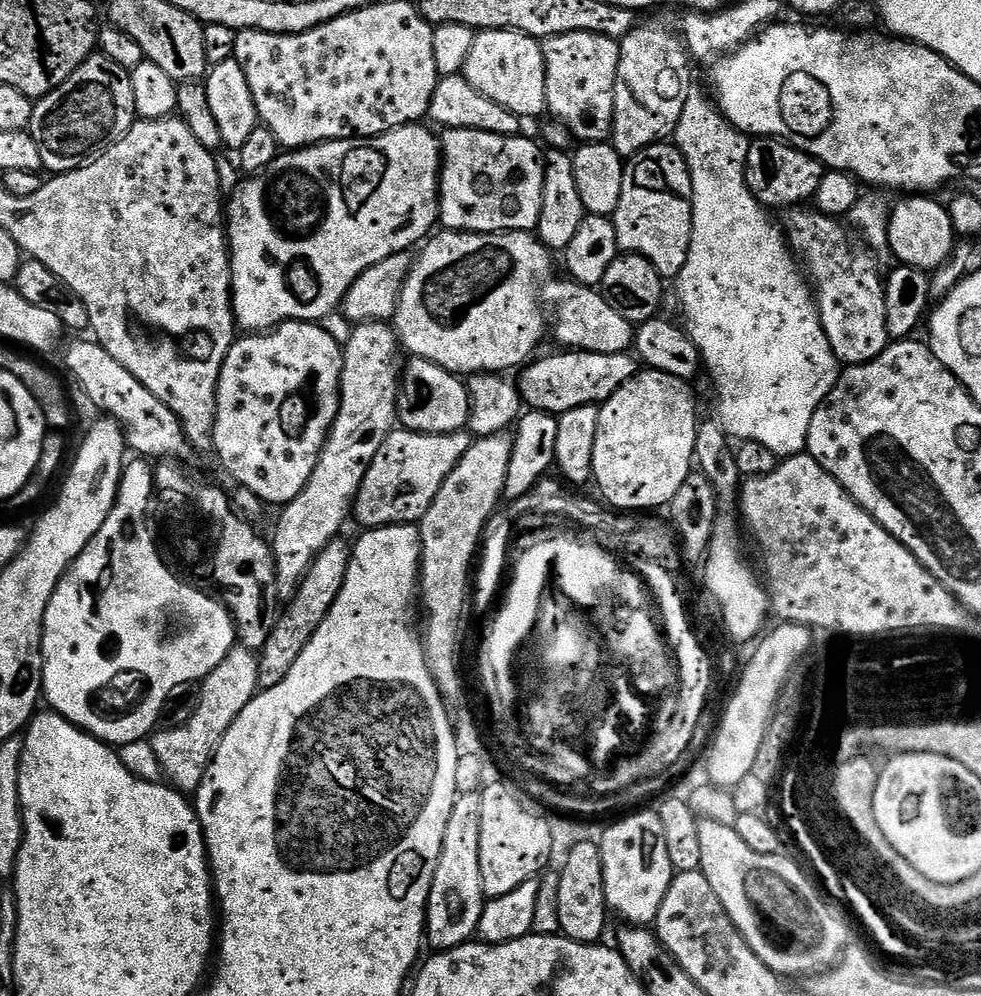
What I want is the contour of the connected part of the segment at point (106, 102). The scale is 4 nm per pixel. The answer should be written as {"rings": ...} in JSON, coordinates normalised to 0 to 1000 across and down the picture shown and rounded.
{"rings":[[[95,54],[63,86],[36,101],[31,132],[39,143],[45,169],[60,175],[85,169],[103,157],[135,130],[140,119],[134,71],[112,62],[112,58]]]}

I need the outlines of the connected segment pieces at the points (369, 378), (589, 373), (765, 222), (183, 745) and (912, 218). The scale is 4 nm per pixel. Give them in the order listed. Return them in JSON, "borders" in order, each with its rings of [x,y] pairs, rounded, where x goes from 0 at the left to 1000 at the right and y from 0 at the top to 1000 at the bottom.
{"borders":[[[[391,323],[364,325],[358,330],[359,338],[350,346],[351,370],[347,373],[347,411],[334,442],[326,457],[320,476],[312,484],[308,496],[284,511],[285,519],[281,522],[281,535],[275,538],[277,559],[281,565],[281,591],[287,600],[302,597],[302,589],[310,583],[315,568],[335,544],[348,537],[347,529],[351,521],[356,521],[358,508],[367,488],[373,480],[373,472],[381,464],[381,456],[389,452],[389,444],[401,433],[405,425],[404,396],[408,393],[410,381],[410,346],[401,330]]],[[[579,351],[574,355],[576,357],[555,357],[551,361],[543,360],[529,374],[531,378],[528,395],[531,403],[539,411],[570,416],[585,408],[611,407],[623,400],[626,392],[642,384],[642,380],[646,380],[650,372],[649,358],[640,353],[614,355]]],[[[712,84],[703,87],[699,104],[697,104],[685,141],[693,154],[697,156],[705,180],[705,242],[699,259],[699,267],[695,267],[692,277],[688,278],[687,285],[689,285],[690,295],[693,296],[693,305],[697,308],[697,317],[701,320],[701,325],[699,324],[701,337],[712,347],[717,368],[720,373],[726,377],[726,382],[730,385],[730,398],[734,401],[734,407],[731,408],[731,416],[729,415],[729,417],[743,439],[750,441],[751,438],[751,443],[772,442],[777,444],[777,448],[789,452],[789,456],[796,460],[817,457],[824,448],[826,420],[830,420],[834,408],[846,396],[846,392],[852,386],[854,377],[854,362],[852,356],[848,354],[848,348],[842,339],[842,331],[836,322],[836,311],[833,309],[830,300],[829,286],[822,280],[821,274],[818,272],[807,250],[803,248],[796,226],[792,222],[790,225],[783,218],[786,216],[767,198],[767,192],[760,187],[758,182],[758,161],[762,158],[766,140],[759,134],[747,128],[735,115],[734,109],[731,108],[727,99]]],[[[239,650],[226,665],[205,686],[202,713],[189,730],[162,732],[153,741],[131,747],[121,748],[122,764],[145,783],[155,783],[155,753],[168,777],[170,784],[189,797],[199,796],[205,788],[206,781],[212,772],[213,765],[219,759],[220,751],[233,731],[242,723],[243,717],[250,712],[264,694],[264,662],[262,656],[252,655],[247,650]]],[[[930,195],[925,199],[918,200],[922,202],[917,206],[914,204],[908,210],[908,217],[905,220],[906,246],[909,248],[910,254],[918,266],[927,269],[953,271],[961,267],[970,257],[971,249],[977,244],[977,238],[970,230],[968,215],[961,204],[957,205],[956,202],[950,200],[954,199],[947,199],[942,195]]]]}

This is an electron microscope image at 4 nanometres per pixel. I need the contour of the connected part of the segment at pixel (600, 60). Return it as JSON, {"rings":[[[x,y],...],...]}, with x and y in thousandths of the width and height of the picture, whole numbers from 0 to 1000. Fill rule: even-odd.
{"rings":[[[585,32],[554,41],[557,108],[591,143],[616,143],[624,136],[627,75],[632,45],[614,34]]]}

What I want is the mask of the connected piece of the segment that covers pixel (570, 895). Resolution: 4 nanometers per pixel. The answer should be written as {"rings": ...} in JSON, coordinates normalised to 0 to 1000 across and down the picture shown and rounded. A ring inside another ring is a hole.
{"rings":[[[591,843],[575,859],[575,871],[570,872],[569,926],[571,936],[590,948],[607,948],[613,943],[620,928],[622,913],[618,906],[618,894],[614,882],[614,857],[611,846]]]}

